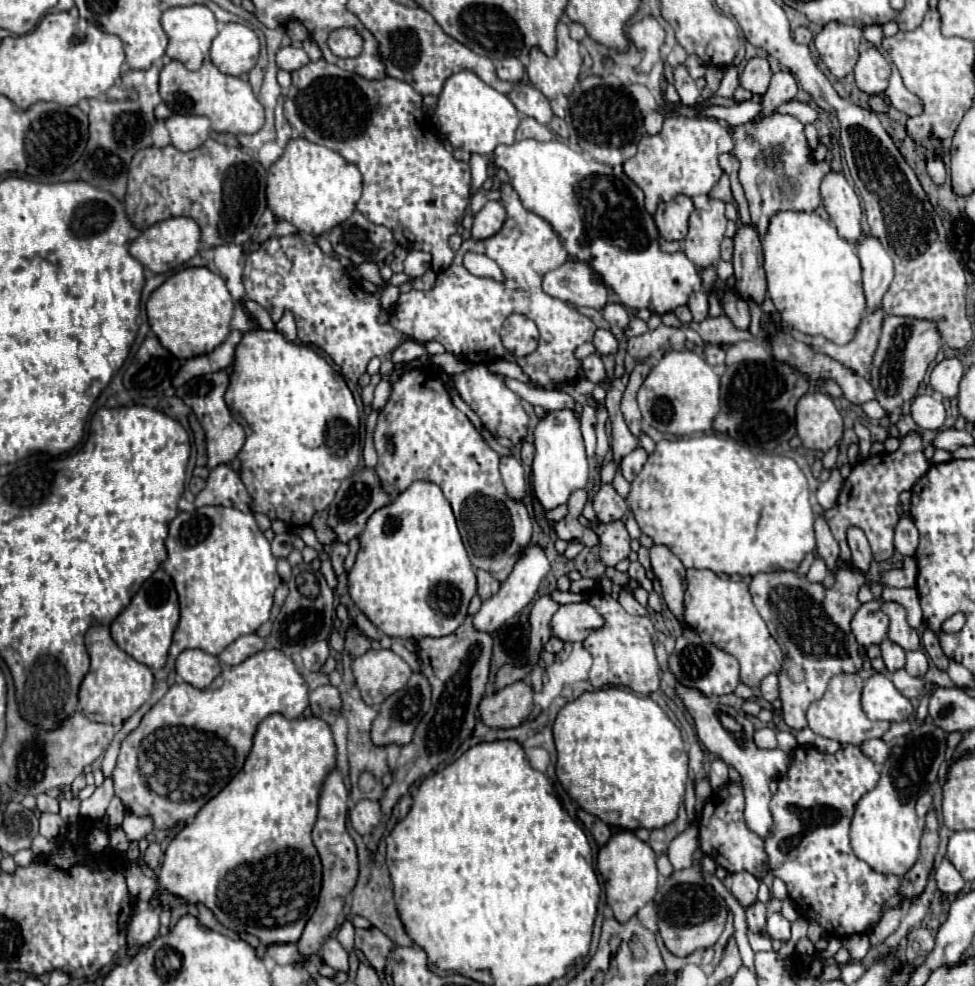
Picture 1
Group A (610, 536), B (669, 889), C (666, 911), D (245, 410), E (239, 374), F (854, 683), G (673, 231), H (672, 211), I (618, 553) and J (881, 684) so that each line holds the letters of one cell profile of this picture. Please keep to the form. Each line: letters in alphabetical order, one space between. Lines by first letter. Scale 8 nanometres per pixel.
A I
B C
D E
F
G H
J

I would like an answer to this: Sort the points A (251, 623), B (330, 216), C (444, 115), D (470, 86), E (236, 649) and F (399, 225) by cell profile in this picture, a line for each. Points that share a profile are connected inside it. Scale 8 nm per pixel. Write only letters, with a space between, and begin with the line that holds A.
A
B
C D
E
F

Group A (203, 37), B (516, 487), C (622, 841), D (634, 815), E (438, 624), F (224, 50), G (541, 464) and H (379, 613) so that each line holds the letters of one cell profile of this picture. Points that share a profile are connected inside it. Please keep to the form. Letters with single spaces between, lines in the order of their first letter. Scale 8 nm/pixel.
A
B
C
D
E H
F
G

